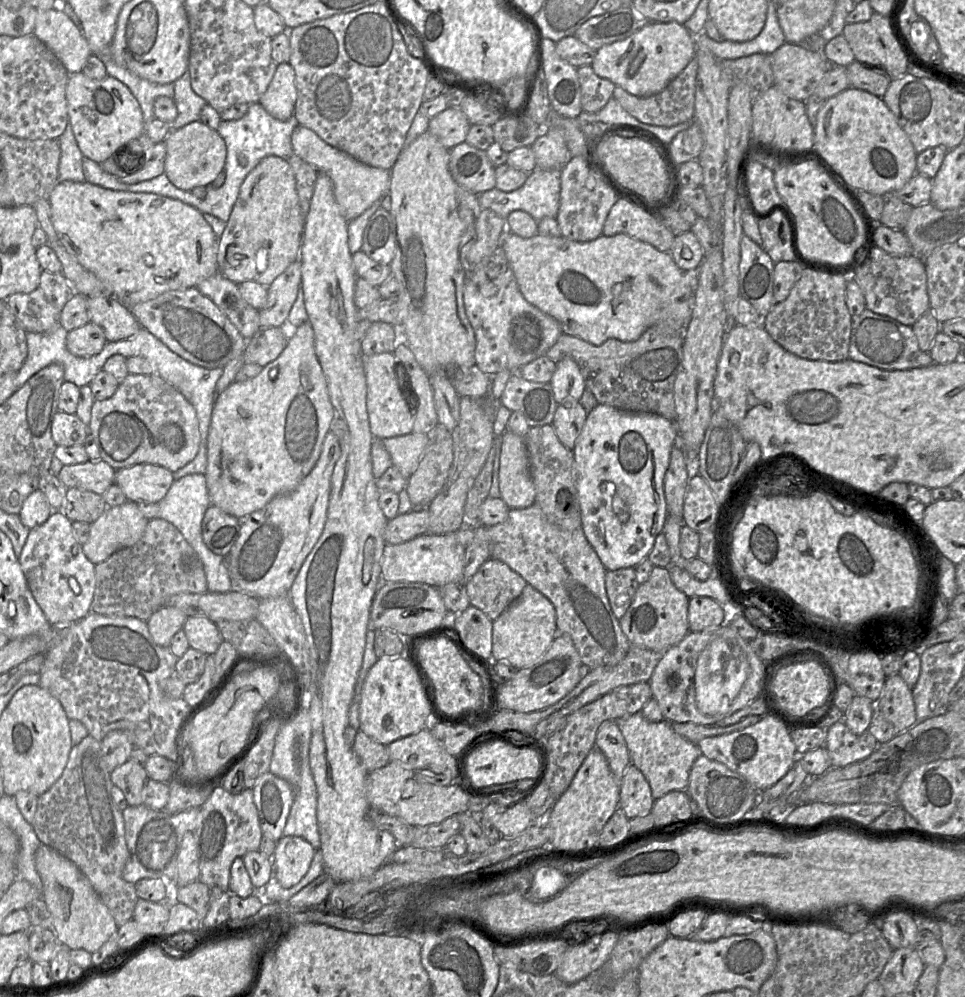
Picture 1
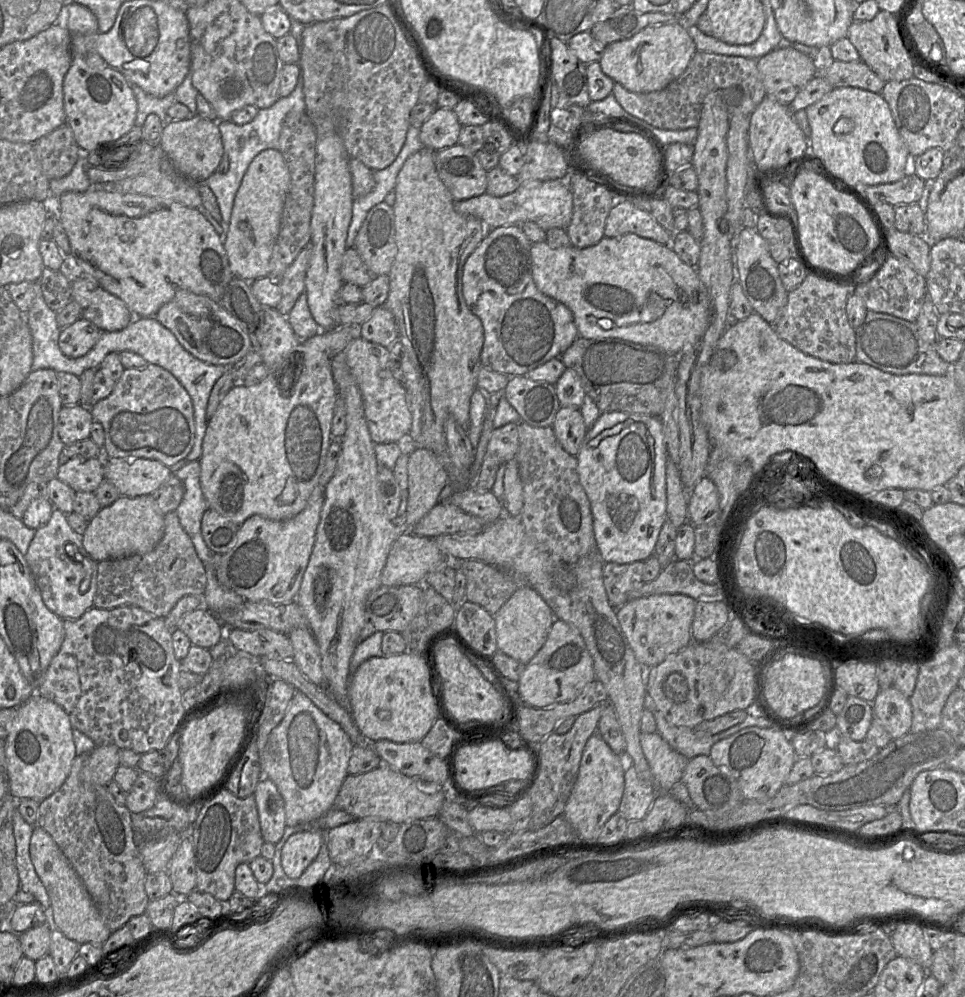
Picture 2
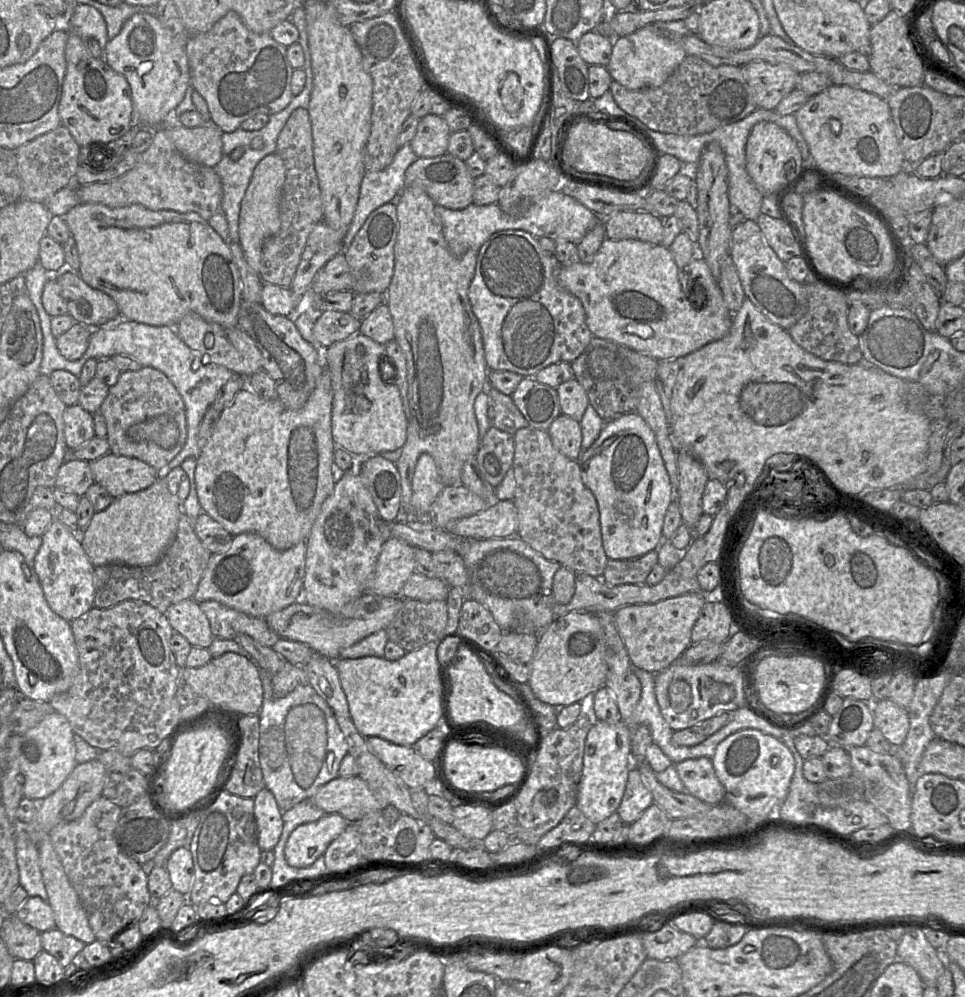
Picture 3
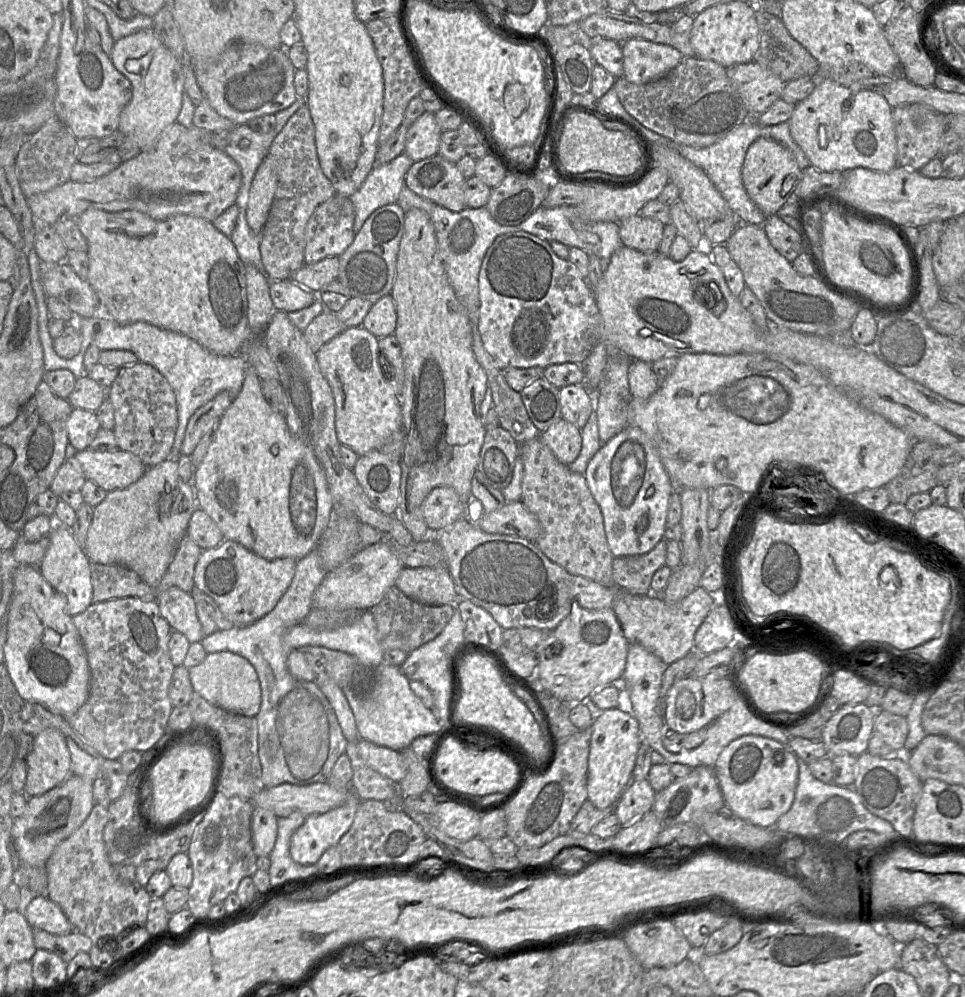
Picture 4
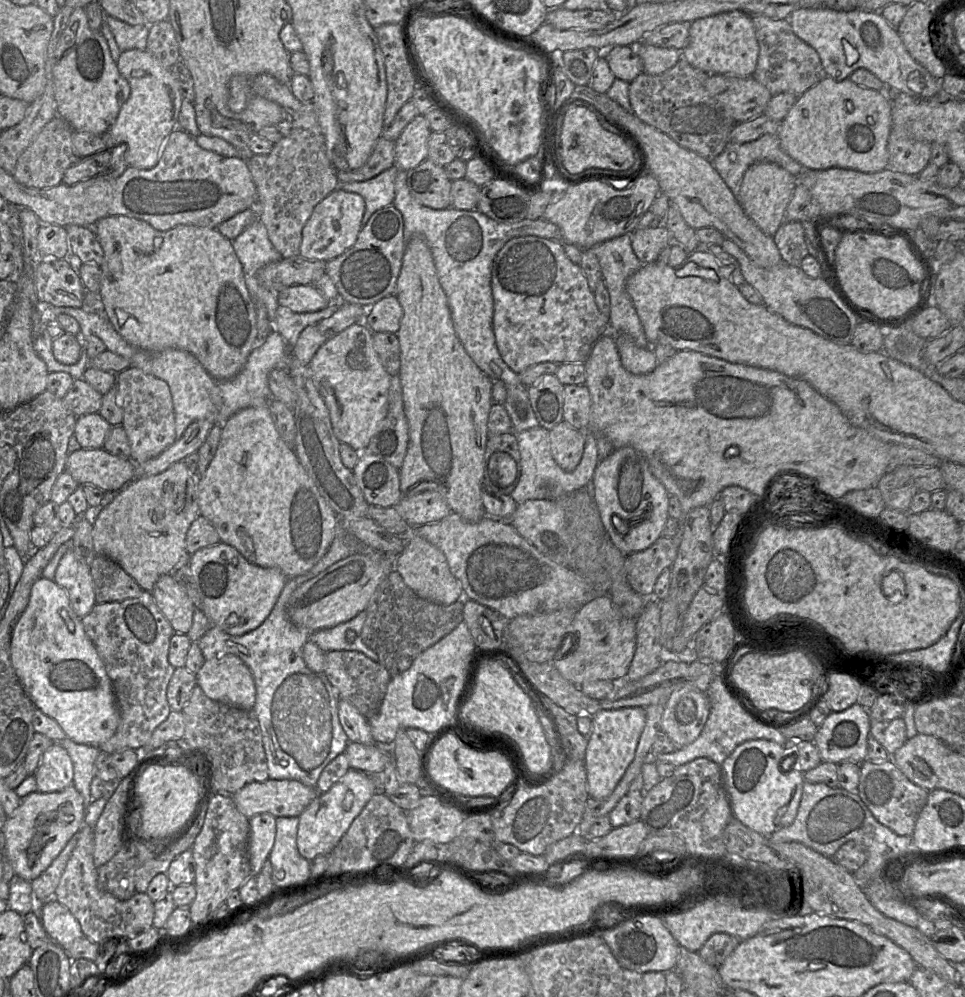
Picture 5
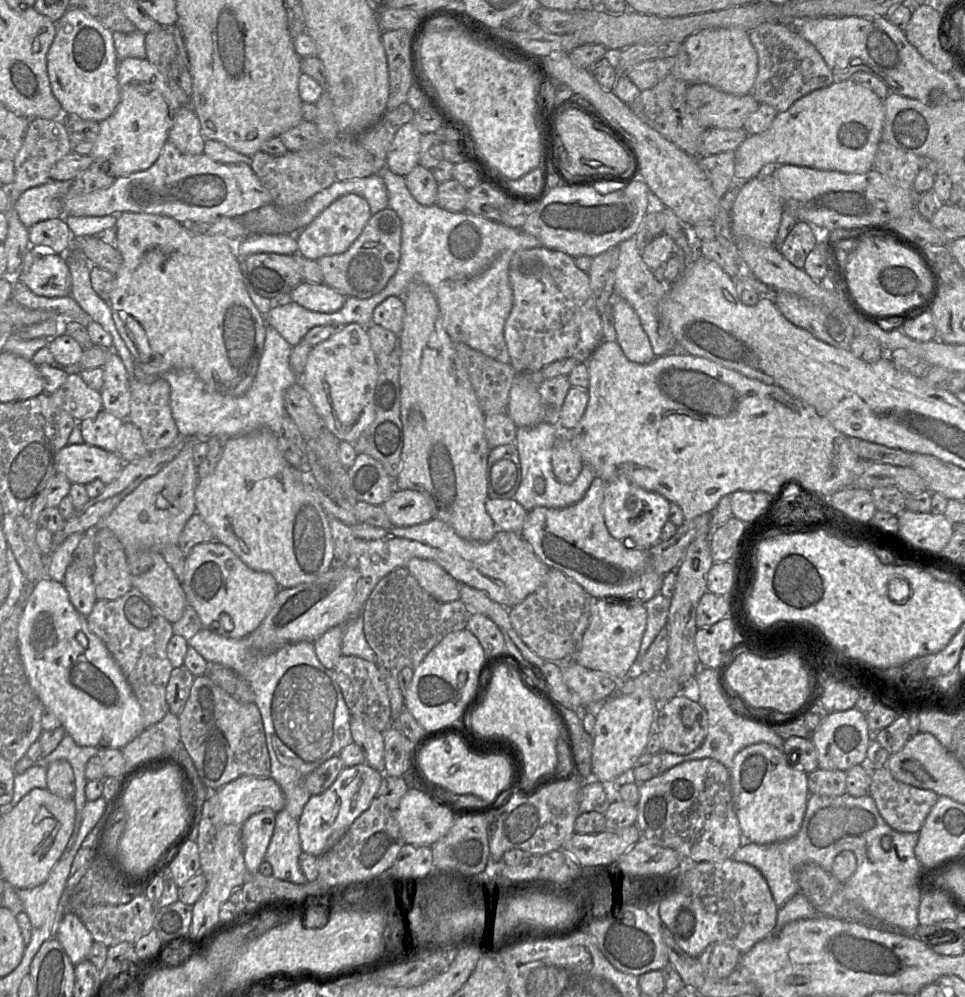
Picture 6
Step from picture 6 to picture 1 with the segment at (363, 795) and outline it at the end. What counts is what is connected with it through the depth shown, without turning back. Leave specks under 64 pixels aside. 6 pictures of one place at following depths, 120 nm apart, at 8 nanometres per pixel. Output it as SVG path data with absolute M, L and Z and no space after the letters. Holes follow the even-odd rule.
M282 836L270 859L276 865L276 877L280 885L289 889L300 882L312 863L316 850L298 836Z

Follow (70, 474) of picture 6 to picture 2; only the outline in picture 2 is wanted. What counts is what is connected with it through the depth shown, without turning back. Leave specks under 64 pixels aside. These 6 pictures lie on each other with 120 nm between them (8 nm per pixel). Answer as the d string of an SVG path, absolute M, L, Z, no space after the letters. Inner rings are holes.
M143 458L104 459L104 464L105 481L127 497L151 495L172 475L169 467Z

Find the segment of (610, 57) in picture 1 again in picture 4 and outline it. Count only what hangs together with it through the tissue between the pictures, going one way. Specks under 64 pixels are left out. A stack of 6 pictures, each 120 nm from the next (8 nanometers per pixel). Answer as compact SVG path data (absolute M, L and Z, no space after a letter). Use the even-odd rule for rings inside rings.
M631 38L621 44L623 77L634 84L646 84L664 77L683 57L670 45L645 39Z

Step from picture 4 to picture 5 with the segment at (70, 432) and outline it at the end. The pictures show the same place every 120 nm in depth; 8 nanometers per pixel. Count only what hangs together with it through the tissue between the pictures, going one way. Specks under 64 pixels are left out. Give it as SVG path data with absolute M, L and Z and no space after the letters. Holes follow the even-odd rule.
M99 414L77 417L73 435L82 448L102 448L112 426Z

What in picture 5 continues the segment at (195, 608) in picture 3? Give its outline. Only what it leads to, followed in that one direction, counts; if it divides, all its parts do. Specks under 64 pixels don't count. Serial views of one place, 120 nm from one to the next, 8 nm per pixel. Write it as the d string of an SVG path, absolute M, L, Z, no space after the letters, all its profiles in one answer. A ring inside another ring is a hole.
M173 573L162 575L150 593L174 633L187 634L193 623L195 606Z

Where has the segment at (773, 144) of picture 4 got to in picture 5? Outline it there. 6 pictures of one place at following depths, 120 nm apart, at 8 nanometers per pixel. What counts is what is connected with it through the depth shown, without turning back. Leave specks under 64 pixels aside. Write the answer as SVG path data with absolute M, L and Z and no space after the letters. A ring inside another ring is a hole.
M772 162L751 165L743 175L738 202L746 215L767 235L776 233L784 222L786 207L796 187L796 176Z

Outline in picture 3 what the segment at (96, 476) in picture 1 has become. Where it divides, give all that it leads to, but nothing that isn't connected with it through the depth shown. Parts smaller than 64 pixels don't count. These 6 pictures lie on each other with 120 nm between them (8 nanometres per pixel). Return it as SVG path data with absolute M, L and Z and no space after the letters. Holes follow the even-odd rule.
M72 459L58 469L55 487L82 497L94 482L90 462Z

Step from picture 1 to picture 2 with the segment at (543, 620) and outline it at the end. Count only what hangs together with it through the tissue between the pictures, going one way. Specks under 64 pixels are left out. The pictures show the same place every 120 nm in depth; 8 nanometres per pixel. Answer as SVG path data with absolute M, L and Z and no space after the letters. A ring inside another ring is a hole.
M521 585L494 615L497 650L528 664L544 645L554 622L554 614L543 598L530 586Z

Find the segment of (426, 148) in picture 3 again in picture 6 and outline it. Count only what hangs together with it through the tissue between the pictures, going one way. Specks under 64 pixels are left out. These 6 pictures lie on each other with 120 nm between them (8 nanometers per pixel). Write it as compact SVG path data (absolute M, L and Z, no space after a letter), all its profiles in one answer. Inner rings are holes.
M414 123L404 124L395 134L386 157L386 167L406 177L418 164L422 133Z

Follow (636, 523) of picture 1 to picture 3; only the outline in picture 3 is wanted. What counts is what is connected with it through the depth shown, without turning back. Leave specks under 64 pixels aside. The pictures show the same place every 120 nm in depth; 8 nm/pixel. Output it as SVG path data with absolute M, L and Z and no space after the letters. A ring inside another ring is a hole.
M636 412L605 421L594 443L579 457L581 478L593 493L599 509L602 544L608 559L639 558L659 549L664 542L662 527L671 503L671 483L658 449L653 431Z

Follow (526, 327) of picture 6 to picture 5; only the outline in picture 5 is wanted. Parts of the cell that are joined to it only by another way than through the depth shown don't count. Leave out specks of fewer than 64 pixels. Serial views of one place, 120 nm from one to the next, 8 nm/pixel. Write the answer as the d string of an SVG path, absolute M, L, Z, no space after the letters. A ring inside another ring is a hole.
M530 235L510 239L493 260L491 288L496 345L504 362L518 374L540 362L585 363L594 343L609 333L608 319L598 309L580 265L567 257L563 241Z

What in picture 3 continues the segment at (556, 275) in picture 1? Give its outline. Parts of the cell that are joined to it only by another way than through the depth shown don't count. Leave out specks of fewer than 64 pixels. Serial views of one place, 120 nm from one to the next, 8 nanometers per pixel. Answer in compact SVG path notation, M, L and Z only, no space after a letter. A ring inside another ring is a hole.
M605 238L592 262L557 267L559 285L577 297L585 310L586 324L593 337L603 338L655 360L683 359L706 344L726 336L732 316L717 281L698 255L686 266L678 267L668 248L637 239Z

